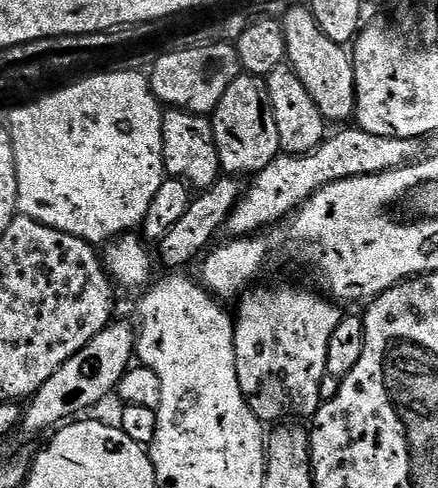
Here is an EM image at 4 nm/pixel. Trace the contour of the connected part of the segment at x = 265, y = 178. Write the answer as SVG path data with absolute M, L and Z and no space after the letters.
M358 127L342 129L345 130L326 138L316 152L301 156L280 154L268 167L254 174L253 181L256 182L246 188L243 197L240 198L226 223L227 235L232 238L254 236L289 217L329 182L385 173L390 169L402 168L418 156L416 154L420 145L418 140L369 135L368 132Z

